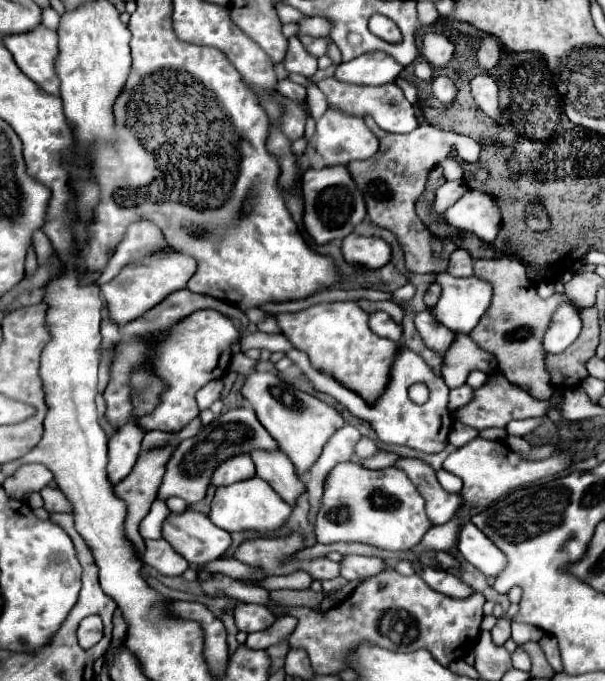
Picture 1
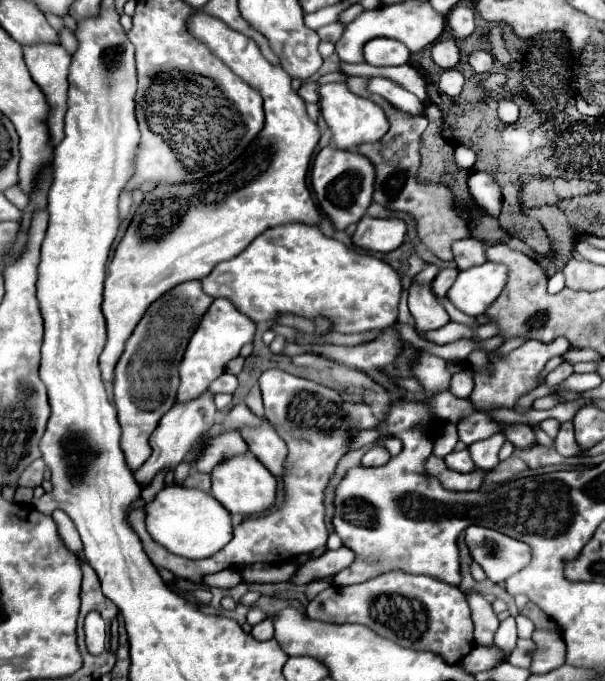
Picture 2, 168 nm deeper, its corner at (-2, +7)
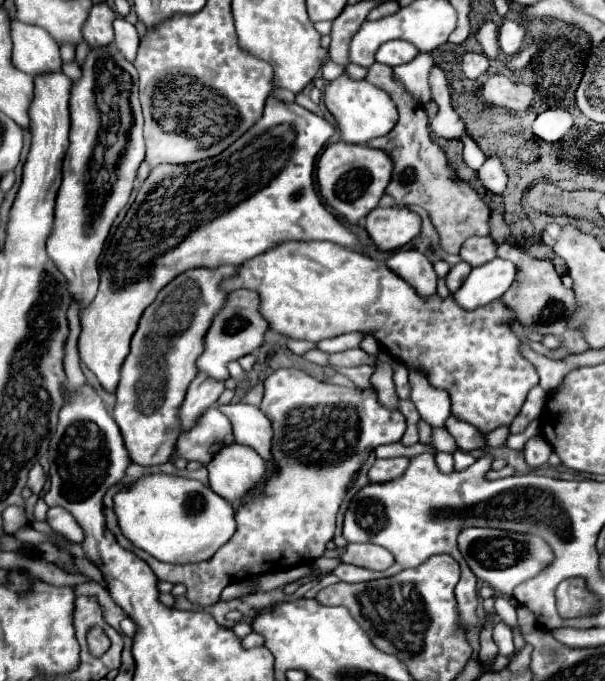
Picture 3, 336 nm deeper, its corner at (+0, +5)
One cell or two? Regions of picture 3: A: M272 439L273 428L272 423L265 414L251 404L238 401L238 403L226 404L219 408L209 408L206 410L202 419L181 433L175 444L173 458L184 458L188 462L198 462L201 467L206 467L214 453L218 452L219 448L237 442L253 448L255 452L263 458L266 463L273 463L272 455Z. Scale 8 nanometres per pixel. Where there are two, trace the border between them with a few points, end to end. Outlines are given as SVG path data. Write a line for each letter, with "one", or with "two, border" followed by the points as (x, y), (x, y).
A: two, border (219, 411), (229, 420), (235, 441)

